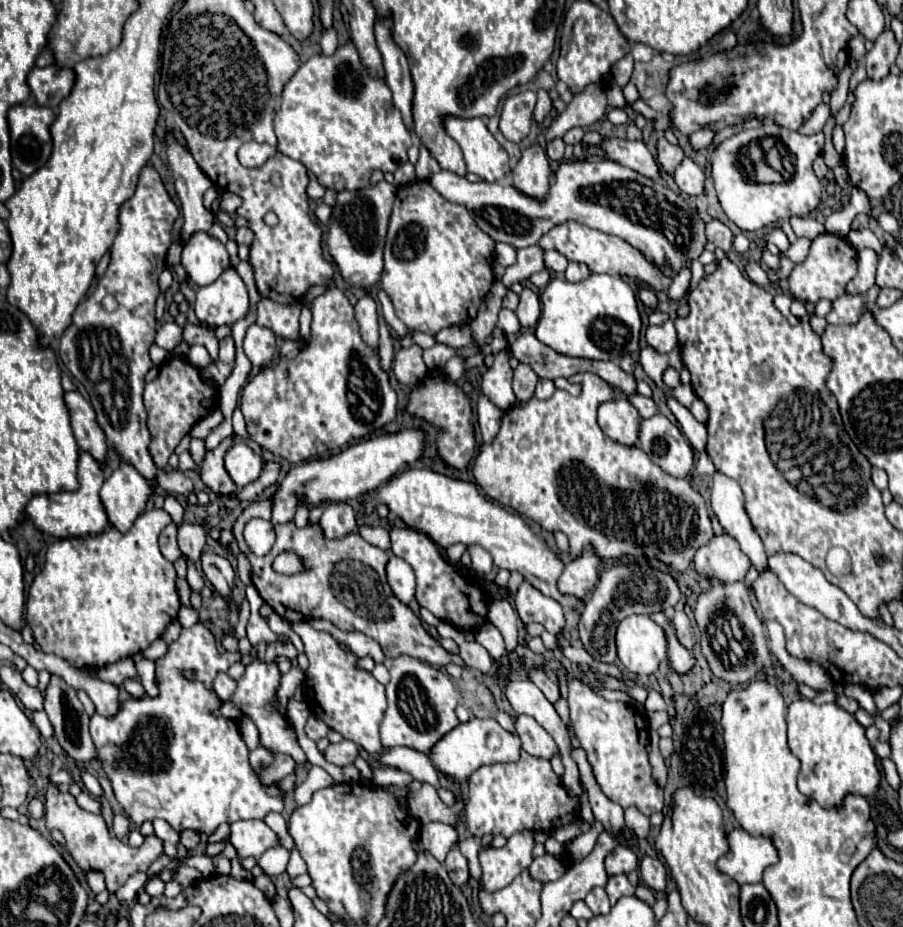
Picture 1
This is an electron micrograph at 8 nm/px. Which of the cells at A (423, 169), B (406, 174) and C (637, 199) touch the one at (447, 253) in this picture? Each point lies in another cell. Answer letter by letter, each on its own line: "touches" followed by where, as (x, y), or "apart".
A: touches (422, 180)
B: touches (406, 184)
C: touches (464, 207)

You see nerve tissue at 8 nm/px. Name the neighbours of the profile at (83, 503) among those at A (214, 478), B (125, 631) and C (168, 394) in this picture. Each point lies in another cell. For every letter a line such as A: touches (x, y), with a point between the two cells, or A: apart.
A: apart
B: touches (83, 535)
C: apart

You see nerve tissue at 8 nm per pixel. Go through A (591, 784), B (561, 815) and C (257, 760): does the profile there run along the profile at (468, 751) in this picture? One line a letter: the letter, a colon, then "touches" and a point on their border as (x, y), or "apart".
A: apart
B: touches (495, 763)
C: apart

